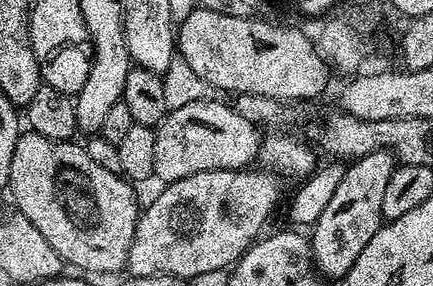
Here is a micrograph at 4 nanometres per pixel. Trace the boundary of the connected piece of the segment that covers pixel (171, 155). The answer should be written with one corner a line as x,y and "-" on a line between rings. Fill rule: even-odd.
216,98
204,99
202,101
195,101
186,104
185,107
169,110
166,117
160,122
160,125
154,130
154,168
151,173
161,178
164,184
173,182
174,180
182,180
186,176
194,176
194,172
206,172
207,170
243,170
251,167
257,161
260,152
260,143
262,141
262,134
259,134
257,125
246,120
244,116
240,116
233,105
222,104

